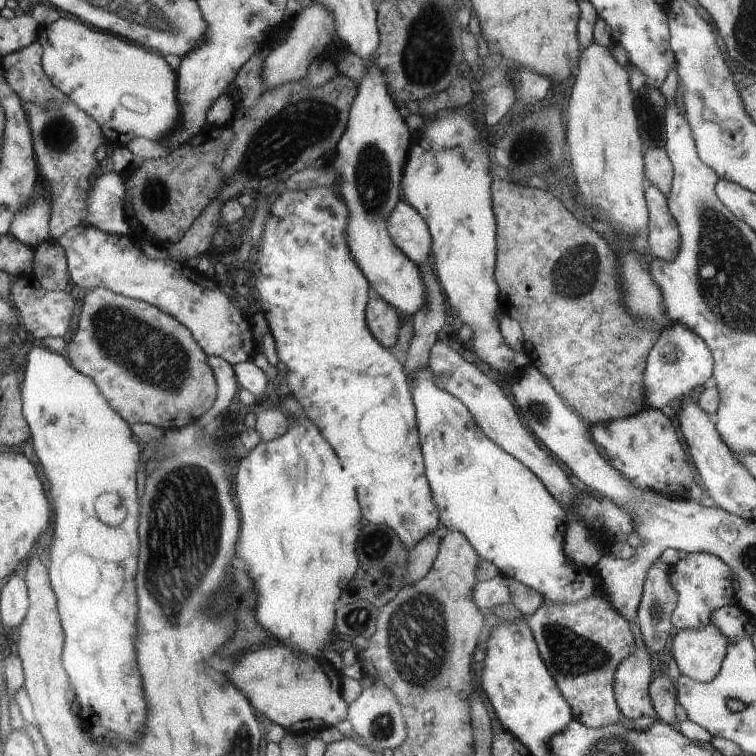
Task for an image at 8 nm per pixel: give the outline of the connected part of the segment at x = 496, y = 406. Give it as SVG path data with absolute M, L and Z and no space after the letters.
M437 340L430 348L427 367L432 372L436 386L454 396L470 412L476 425L486 434L493 444L524 464L547 489L547 492L558 504L570 506L574 496L574 486L568 482L568 476L559 468L558 462L542 448L528 427L520 420L514 406L504 392L490 378L484 376L476 366L469 364L454 351L446 342Z

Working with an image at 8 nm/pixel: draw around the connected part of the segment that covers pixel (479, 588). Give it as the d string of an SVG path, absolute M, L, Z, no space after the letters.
M501 574L492 579L478 580L473 588L472 599L480 610L510 603L509 580L508 586L506 586L506 577Z

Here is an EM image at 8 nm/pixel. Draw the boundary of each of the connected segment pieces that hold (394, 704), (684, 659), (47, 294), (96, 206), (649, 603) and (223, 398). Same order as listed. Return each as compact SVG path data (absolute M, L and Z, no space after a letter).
M366 677L361 683L362 693L347 708L347 720L354 731L370 745L382 749L386 754L399 748L407 738L407 729L401 713L401 707L395 695L380 680Z
M710 622L704 629L680 631L672 640L672 657L680 675L710 683L720 673L727 639Z
M18 277L11 288L10 302L13 304L17 317L21 321L23 328L28 328L28 332L43 341L43 339L63 338L68 332L70 320L76 308L76 302L67 291L43 291L38 286L32 286L26 282L27 277Z
M122 173L104 174L92 186L87 199L85 224L114 235L130 236L127 222L127 182Z
M656 559L646 574L637 609L638 626L649 653L662 651L673 633L671 617L677 606L677 593L669 580L671 567Z
M210 356L207 362L210 368L212 368L215 382L217 383L217 398L214 402L214 406L212 406L212 410L198 420L198 427L202 430L204 426L206 426L210 420L214 420L220 412L224 412L228 406L230 407L230 404L232 406L232 400L234 400L234 396L237 396L237 391L240 387L233 366L226 362L226 360Z

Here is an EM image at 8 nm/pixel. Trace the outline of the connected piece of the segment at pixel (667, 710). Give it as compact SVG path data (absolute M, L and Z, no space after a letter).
M658 677L649 687L649 696L658 721L676 728L678 720L675 714L677 691L669 678Z

